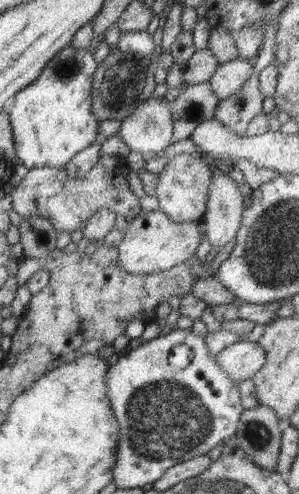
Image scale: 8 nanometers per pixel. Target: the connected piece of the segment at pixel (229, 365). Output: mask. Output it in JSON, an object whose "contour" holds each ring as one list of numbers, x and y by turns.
{"contour":[[252,341,234,342,216,357,219,366,237,385,248,378,252,379,266,361,264,350]]}

